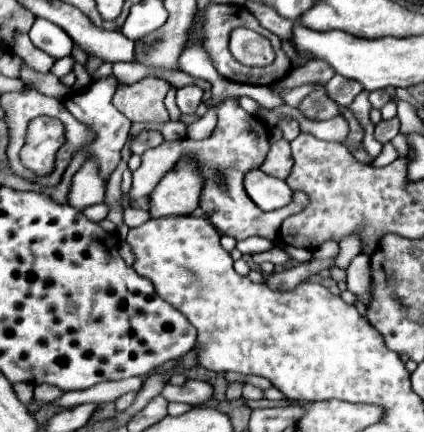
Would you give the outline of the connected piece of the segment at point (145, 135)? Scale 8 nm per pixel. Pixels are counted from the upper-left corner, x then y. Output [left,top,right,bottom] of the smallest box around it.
[132,131,162,156]

